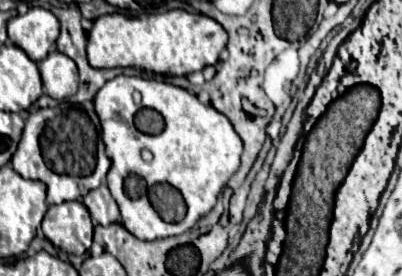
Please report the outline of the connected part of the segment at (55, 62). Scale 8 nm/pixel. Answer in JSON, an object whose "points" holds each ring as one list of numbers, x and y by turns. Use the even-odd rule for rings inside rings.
{"points":[[54,50,44,60,38,62,38,70,42,76,44,92,56,100,64,100,78,90,78,72,76,62,62,52]]}

